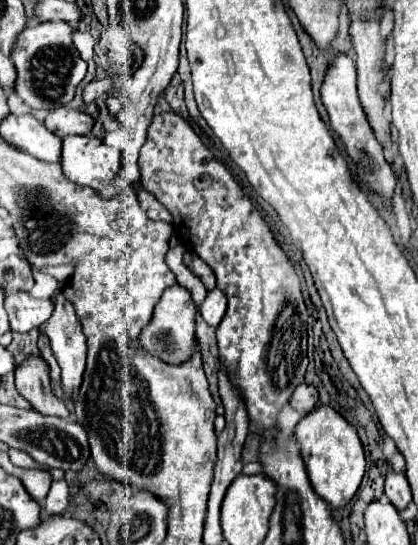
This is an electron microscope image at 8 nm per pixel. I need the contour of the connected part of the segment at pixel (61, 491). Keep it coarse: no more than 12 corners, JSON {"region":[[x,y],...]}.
{"region":[[54,481],[46,497],[46,513],[60,515],[69,504],[69,485]]}

